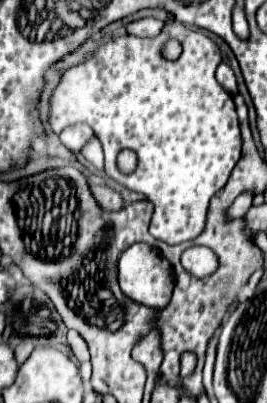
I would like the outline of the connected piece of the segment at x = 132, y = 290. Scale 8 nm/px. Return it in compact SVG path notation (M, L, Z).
M132 244L128 250L124 250L118 262L118 282L120 282L122 292L130 300L144 304L156 312L162 312L172 298L174 270L168 264L168 260L164 260L164 256L160 256L160 252L156 252L148 244Z

